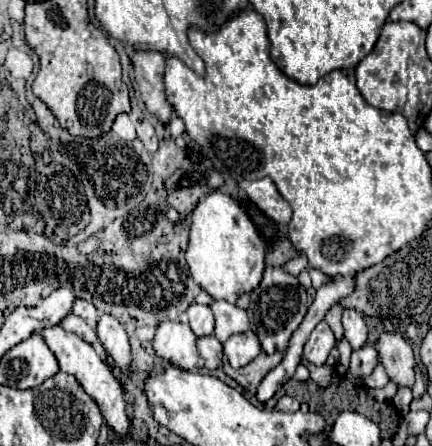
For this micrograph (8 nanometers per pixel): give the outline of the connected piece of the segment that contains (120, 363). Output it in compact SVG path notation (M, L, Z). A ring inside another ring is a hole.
M104 313L98 319L98 339L104 345L108 357L114 359L114 365L120 367L124 373L128 373L130 365L132 365L132 353L130 353L130 345L128 345L128 335L124 331L124 327L120 325L118 319L114 319L112 315Z

